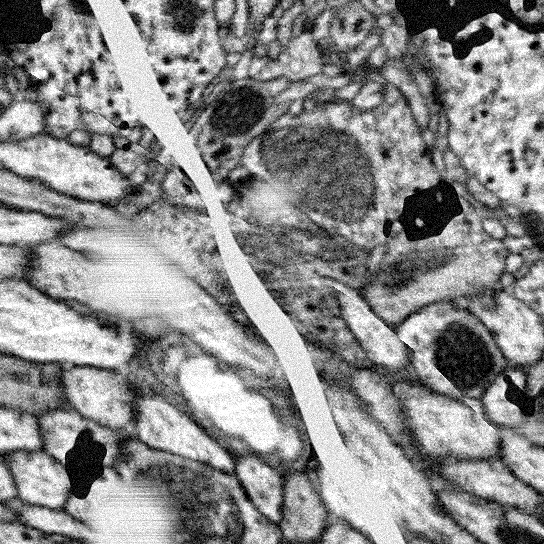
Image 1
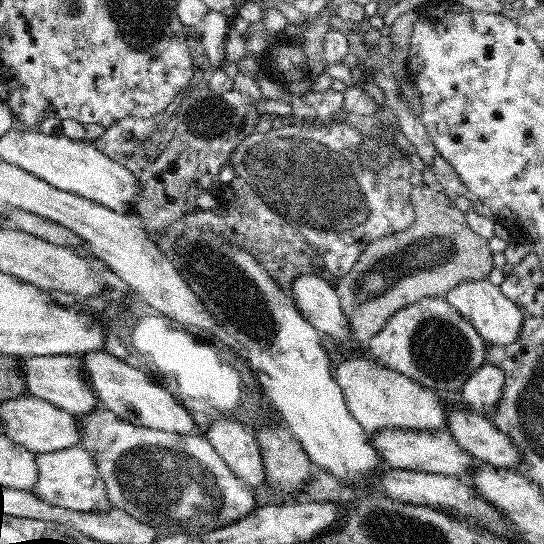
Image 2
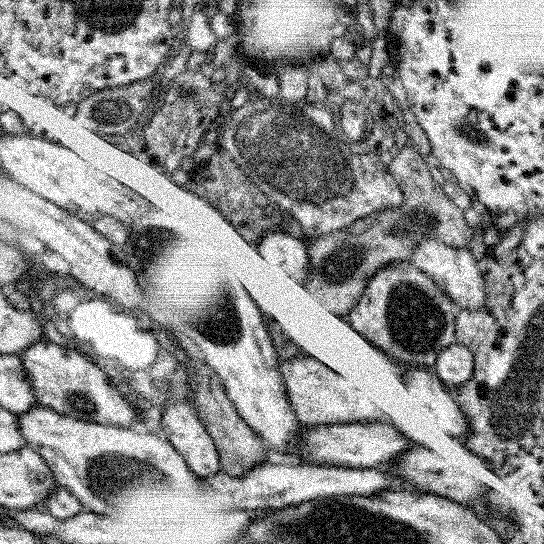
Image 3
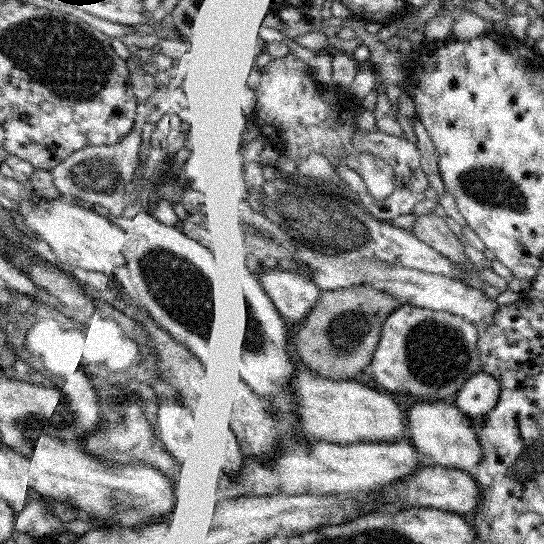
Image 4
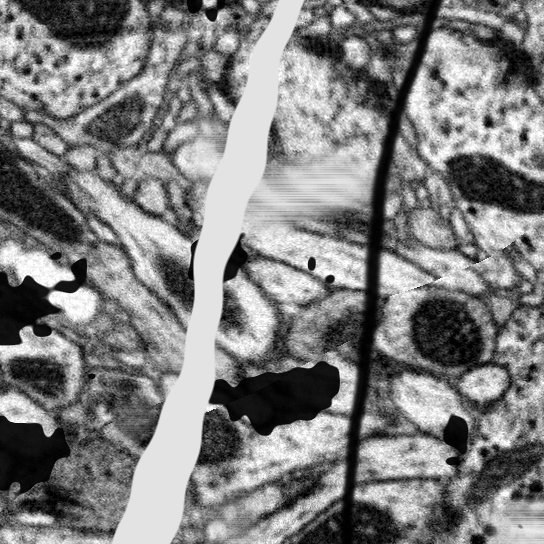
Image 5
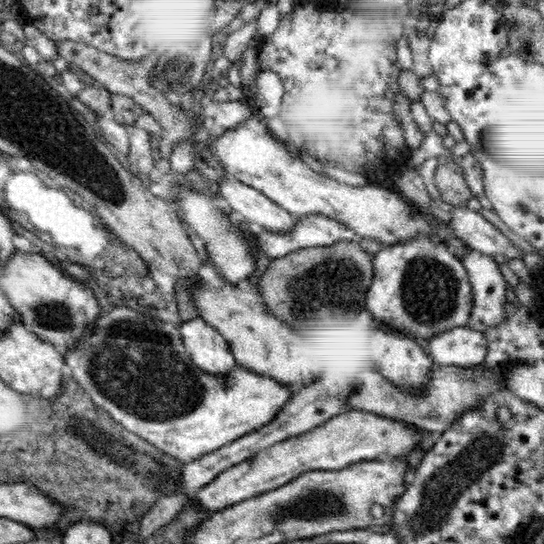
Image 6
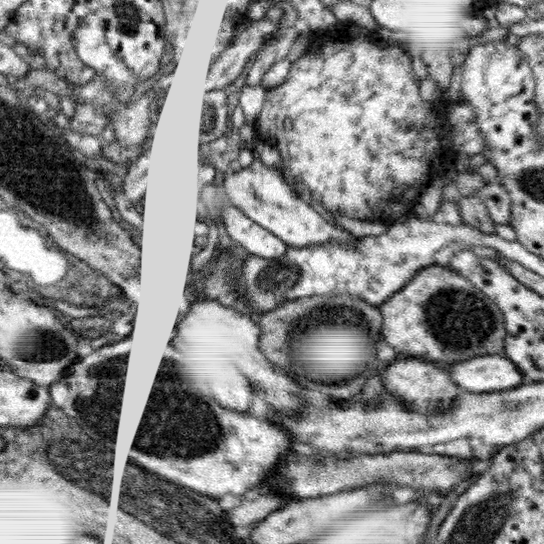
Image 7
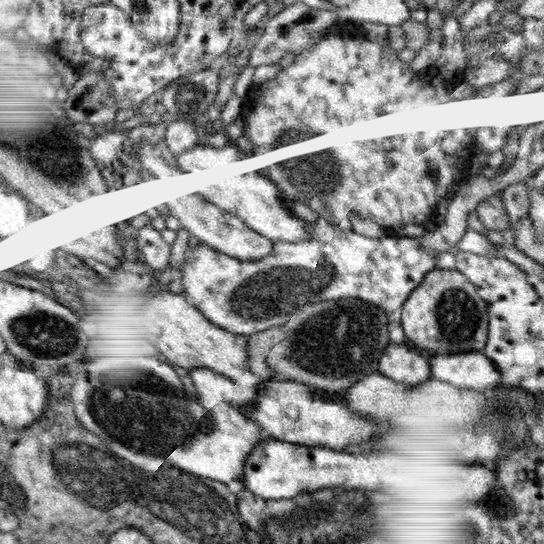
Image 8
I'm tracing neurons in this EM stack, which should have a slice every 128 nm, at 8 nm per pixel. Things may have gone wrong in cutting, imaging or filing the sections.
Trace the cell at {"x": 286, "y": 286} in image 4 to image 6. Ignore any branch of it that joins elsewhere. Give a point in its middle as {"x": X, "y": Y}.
{"x": 254, "y": 207}

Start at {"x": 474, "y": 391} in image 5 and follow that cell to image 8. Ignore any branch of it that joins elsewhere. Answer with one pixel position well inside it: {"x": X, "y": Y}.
{"x": 469, "y": 371}

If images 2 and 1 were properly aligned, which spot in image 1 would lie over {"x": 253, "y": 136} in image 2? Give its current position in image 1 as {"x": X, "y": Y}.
{"x": 277, "y": 127}

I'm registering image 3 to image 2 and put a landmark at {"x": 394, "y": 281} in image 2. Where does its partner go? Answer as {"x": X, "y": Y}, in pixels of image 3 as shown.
{"x": 376, "y": 252}

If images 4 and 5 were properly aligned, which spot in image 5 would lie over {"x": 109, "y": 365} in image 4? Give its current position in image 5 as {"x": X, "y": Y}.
{"x": 118, "y": 350}

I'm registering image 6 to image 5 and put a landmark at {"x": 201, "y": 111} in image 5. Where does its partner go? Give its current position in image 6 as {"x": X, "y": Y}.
{"x": 242, "y": 76}

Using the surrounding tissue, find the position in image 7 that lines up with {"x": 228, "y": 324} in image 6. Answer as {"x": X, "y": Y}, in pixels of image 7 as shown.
{"x": 250, "y": 365}

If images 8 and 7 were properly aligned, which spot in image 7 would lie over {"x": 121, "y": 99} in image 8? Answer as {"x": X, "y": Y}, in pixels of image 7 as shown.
{"x": 108, "y": 108}

